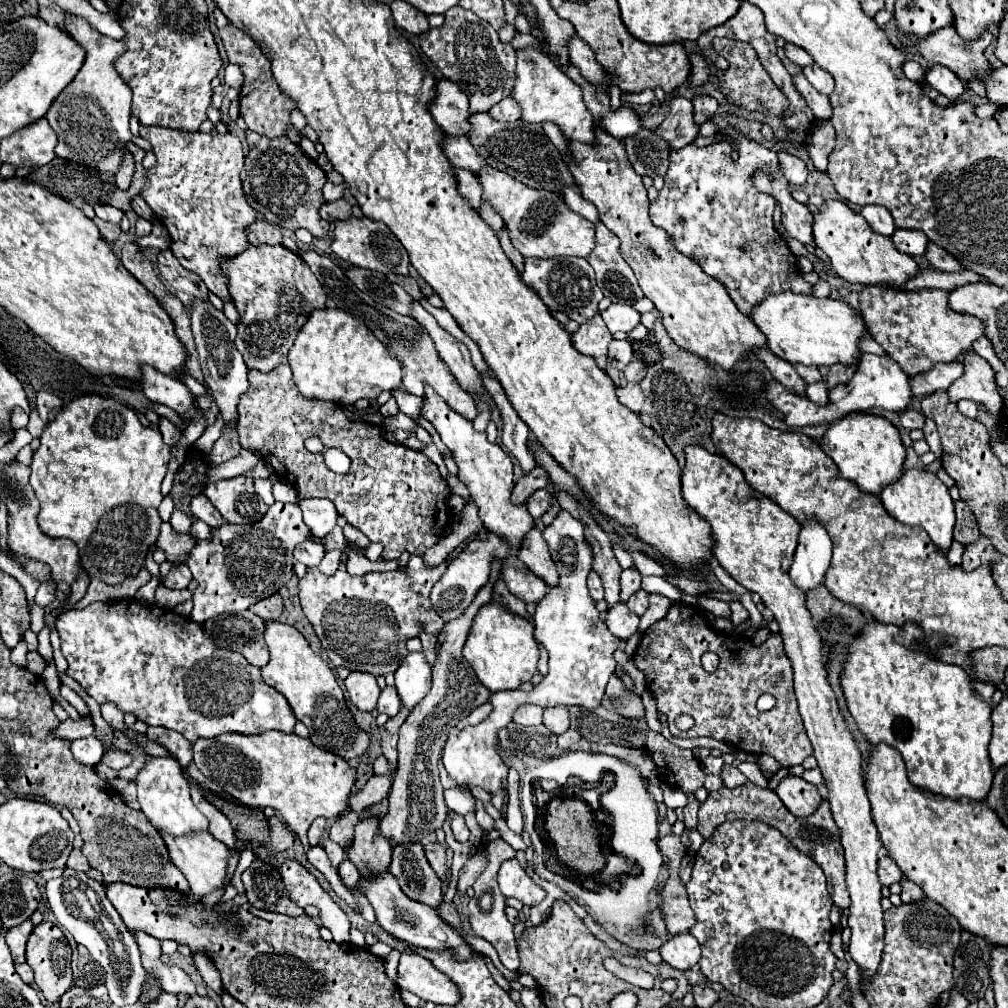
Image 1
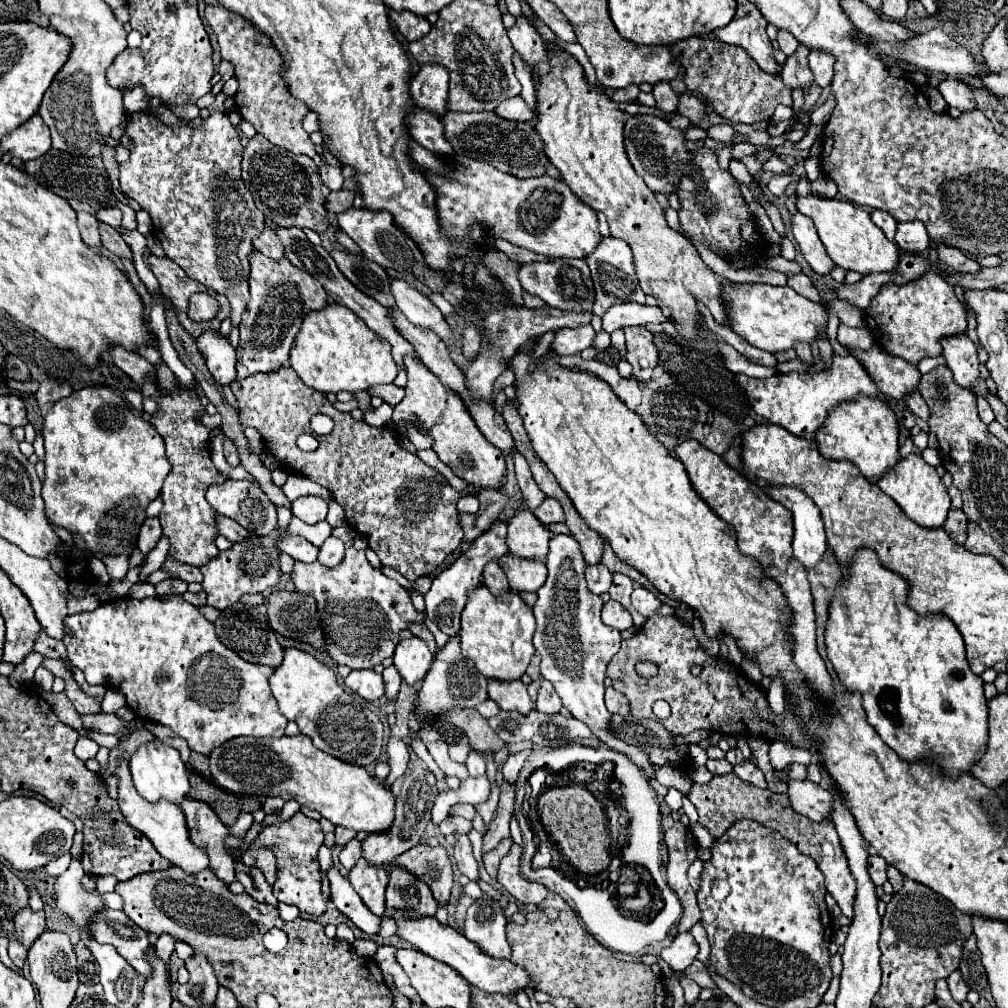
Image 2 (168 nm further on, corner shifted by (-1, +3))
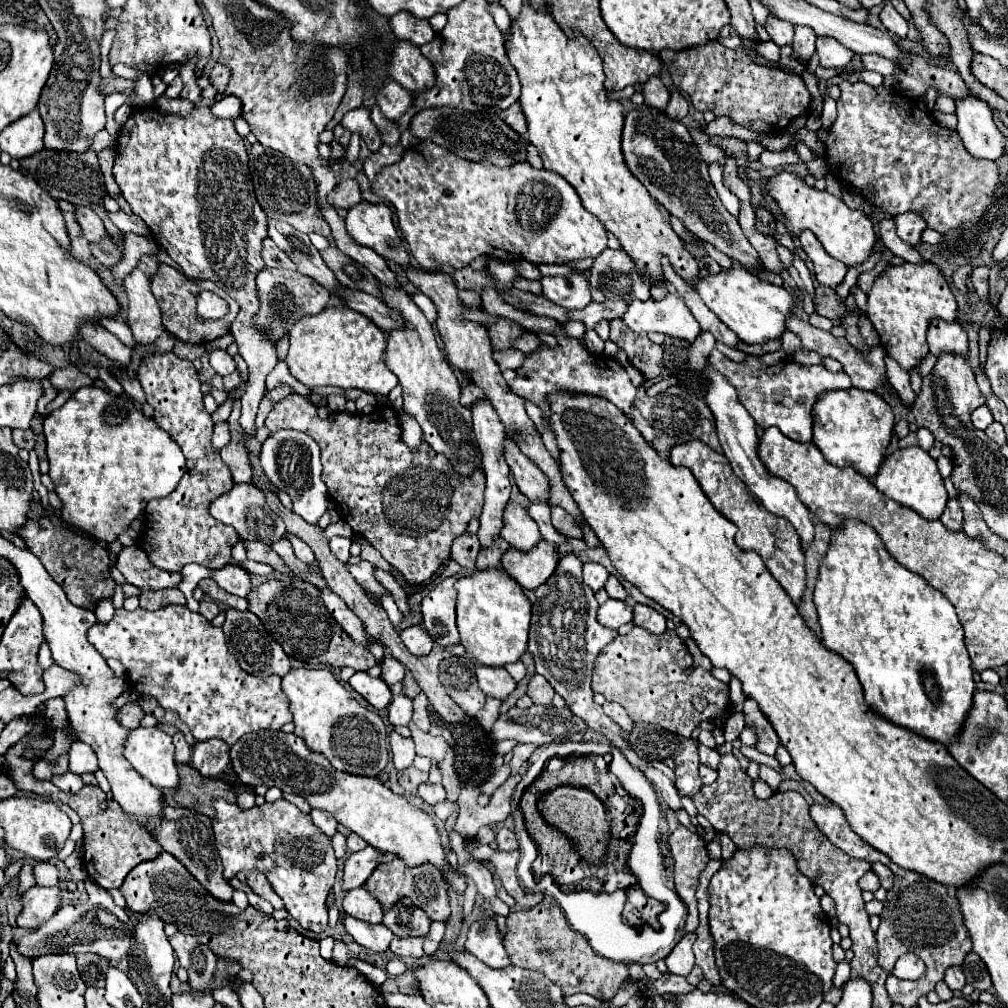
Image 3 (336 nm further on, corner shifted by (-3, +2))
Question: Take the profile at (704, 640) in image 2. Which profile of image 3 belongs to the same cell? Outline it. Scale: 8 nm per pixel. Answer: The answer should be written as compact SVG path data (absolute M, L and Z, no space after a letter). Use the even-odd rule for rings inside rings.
M691 637L687 639L685 644L687 646L687 649L693 656L694 666L701 666L702 668L709 671L713 668L713 665L710 662L710 660L700 652L698 646L696 645L695 641Z

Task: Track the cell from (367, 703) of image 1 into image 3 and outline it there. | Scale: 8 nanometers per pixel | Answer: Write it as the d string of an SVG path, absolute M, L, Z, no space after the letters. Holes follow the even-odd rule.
M355 672L349 678L349 684L377 710L387 708L391 702L391 690L381 678L371 678L367 672Z

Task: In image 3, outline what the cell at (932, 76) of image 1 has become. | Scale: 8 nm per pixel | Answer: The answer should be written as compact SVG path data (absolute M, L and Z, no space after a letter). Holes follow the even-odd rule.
M973 94L955 100L957 104L957 132L965 144L965 148L977 156L987 160L997 160L1005 152L1005 138L997 130L991 108Z

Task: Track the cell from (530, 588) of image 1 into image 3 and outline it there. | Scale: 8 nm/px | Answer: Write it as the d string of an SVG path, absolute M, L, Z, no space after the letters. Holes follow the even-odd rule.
M539 542L531 552L519 552L519 550L507 550L503 558L505 572L521 584L521 588L535 590L541 586L555 570L559 562L559 554L555 550L555 544Z

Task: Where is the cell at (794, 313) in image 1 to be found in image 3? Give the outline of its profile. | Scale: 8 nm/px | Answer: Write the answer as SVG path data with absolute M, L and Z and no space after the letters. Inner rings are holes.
M739 268L701 278L695 290L699 292L701 300L719 316L719 320L727 324L745 344L765 344L769 340L779 340L787 332L785 322L795 310L795 298L787 288L775 286Z

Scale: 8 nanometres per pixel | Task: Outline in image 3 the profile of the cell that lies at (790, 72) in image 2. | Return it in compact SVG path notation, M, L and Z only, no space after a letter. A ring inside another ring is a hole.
M795 26L793 40L793 58L797 62L807 62L815 54L815 32L809 26Z

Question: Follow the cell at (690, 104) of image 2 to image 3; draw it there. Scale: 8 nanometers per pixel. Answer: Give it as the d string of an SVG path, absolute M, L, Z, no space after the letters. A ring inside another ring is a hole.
M673 92L673 94L671 94L671 100L669 100L669 106L665 108L665 112L667 112L669 118L681 120L681 118L687 116L687 112L689 112L689 102L687 102L687 98L685 98L683 94L679 94L679 92Z

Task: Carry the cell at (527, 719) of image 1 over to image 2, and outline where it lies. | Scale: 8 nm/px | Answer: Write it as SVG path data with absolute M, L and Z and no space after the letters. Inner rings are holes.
M521 679L489 681L487 693L505 711L519 711L519 713L525 715L535 707L535 703L527 695L527 685Z

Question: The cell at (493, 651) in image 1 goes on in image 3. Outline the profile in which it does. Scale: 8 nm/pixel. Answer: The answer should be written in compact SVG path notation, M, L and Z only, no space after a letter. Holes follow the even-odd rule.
M477 570L473 576L459 578L457 592L457 628L465 652L483 666L505 666L519 662L521 656L527 652L531 620L531 602L525 598L521 586L517 586L517 582L503 570Z

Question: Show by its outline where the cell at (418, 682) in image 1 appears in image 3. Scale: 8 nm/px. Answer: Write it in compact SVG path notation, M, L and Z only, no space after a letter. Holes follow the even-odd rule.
M409 626L401 630L401 640L407 646L407 650L415 656L427 656L433 646L433 638L421 626Z

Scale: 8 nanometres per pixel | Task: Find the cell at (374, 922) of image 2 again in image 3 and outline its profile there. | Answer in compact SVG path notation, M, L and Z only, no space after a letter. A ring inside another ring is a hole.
M345 914L343 926L357 944L373 952L385 952L393 940L393 932L385 924L369 924Z

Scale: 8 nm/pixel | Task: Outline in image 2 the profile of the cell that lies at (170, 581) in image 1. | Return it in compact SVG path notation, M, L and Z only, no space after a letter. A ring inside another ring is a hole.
M167 579L155 585L157 595L181 595L187 591L187 583L181 579Z

